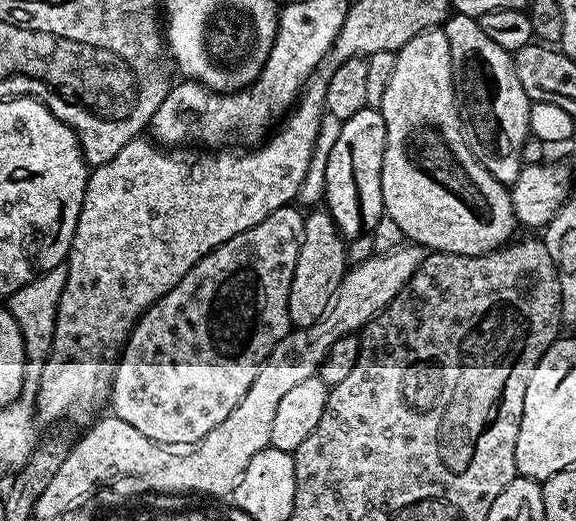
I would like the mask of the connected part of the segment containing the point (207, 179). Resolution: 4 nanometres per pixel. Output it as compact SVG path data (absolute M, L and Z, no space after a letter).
M324 70L316 71L308 79L308 83L305 84L304 90L300 94L300 99L296 101L291 111L283 117L282 123L284 125L280 129L277 127L267 137L266 142L244 150L248 152L208 150L205 151L208 152L205 156L195 156L192 153L195 151L189 150L184 146L176 146L171 150L165 150L161 145L153 142L151 139L137 138L126 142L126 146L122 146L122 150L118 150L118 154L114 154L114 158L110 162L95 165L89 171L88 185L86 186L86 194L84 195L82 210L78 218L78 226L74 230L74 242L72 243L72 249L68 252L68 259L66 261L66 267L68 269L66 286L62 290L62 298L56 307L56 325L54 326L54 338L52 339L52 352L47 360L43 361L42 368L44 370L40 376L38 375L36 419L41 425L56 424L59 420L73 420L76 424L86 423L85 425L87 425L101 411L99 408L103 404L105 407L109 403L112 394L112 377L116 373L116 361L123 349L125 340L132 333L132 327L144 315L145 310L163 298L203 256L210 254L218 246L225 244L230 238L234 238L234 234L242 234L246 230L258 226L258 222L262 222L270 214L274 214L274 210L289 207L299 197L300 187L306 178L306 174L310 170L310 162L316 149L318 130L326 115L324 99L326 98L327 85L328 72Z

